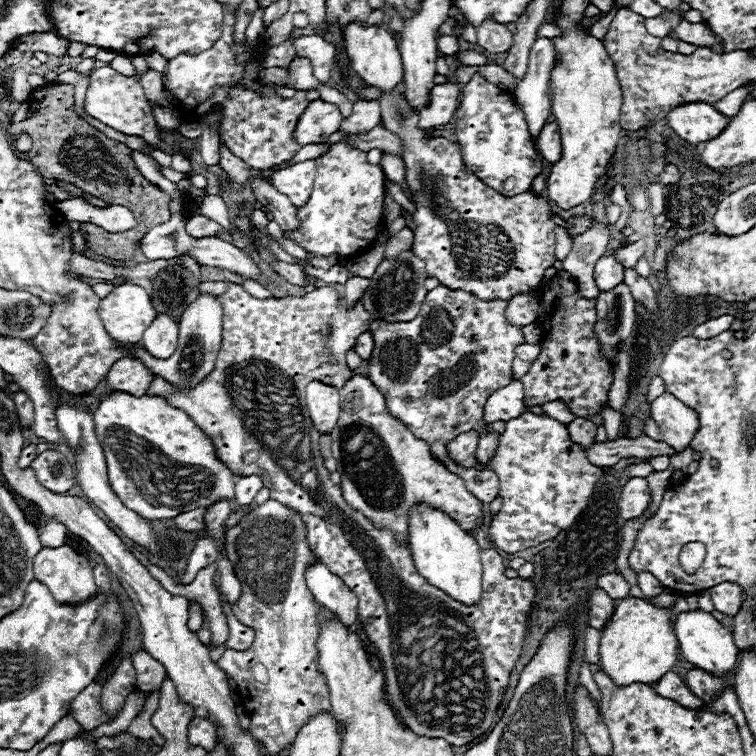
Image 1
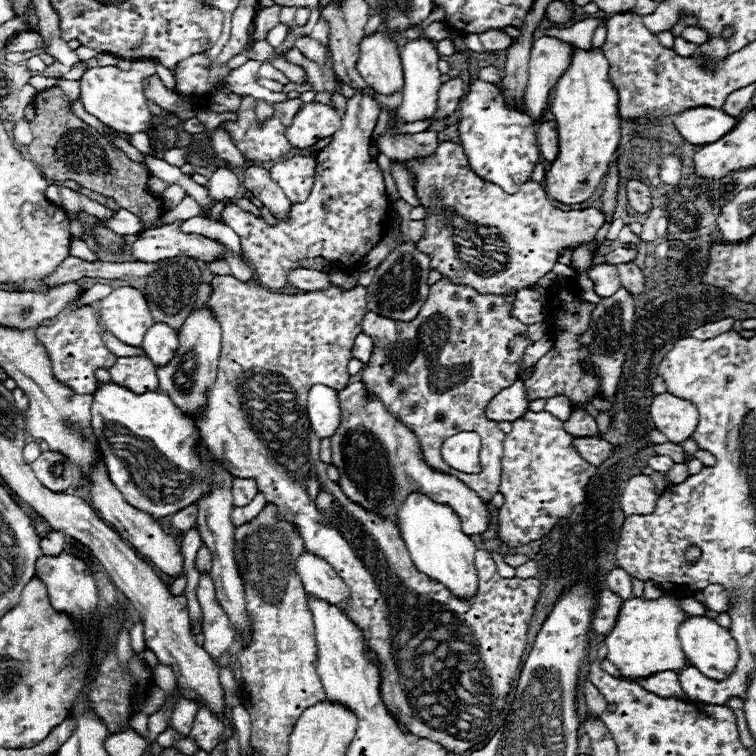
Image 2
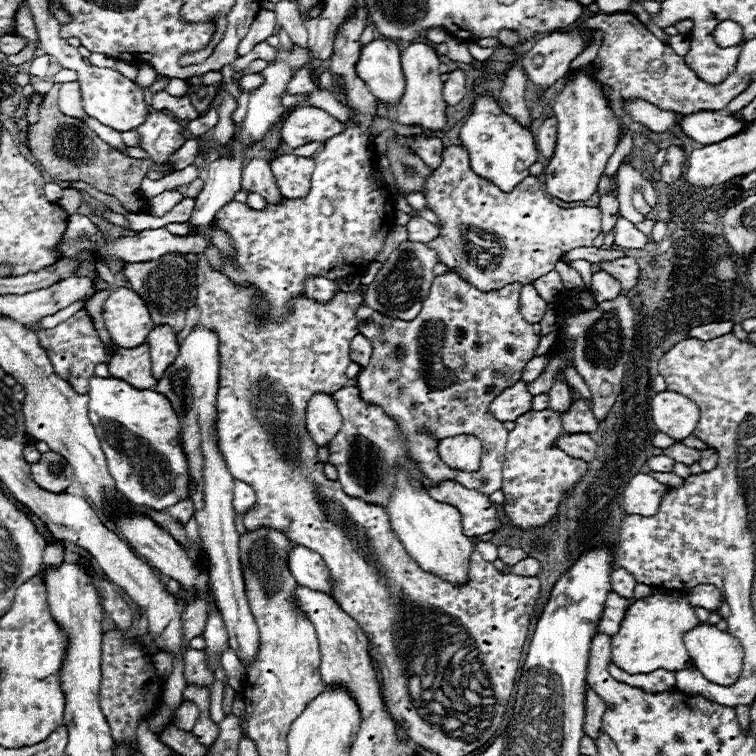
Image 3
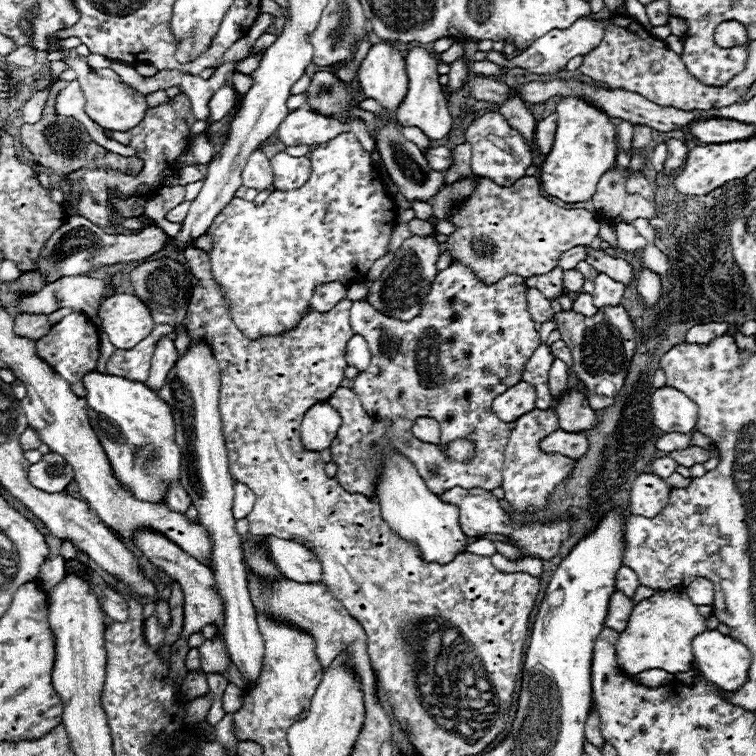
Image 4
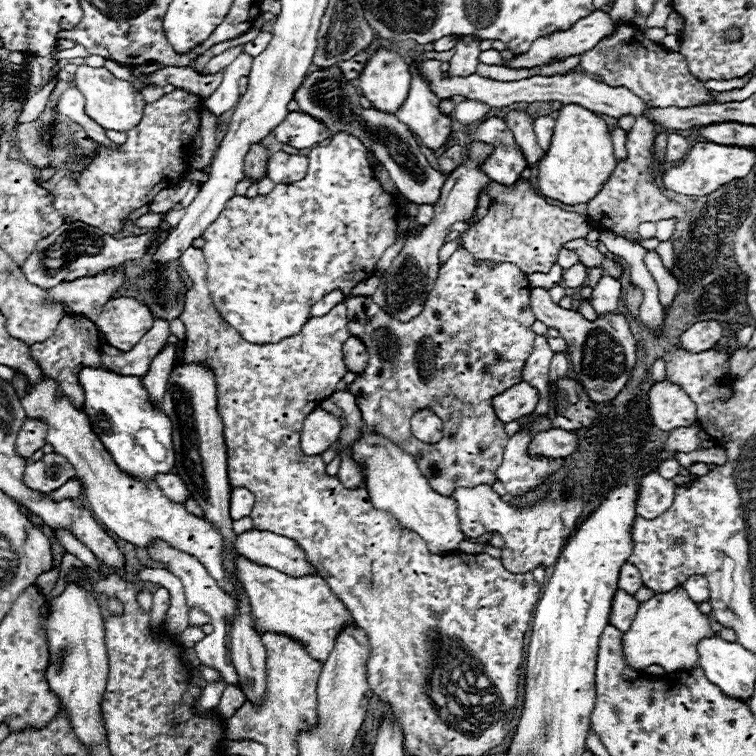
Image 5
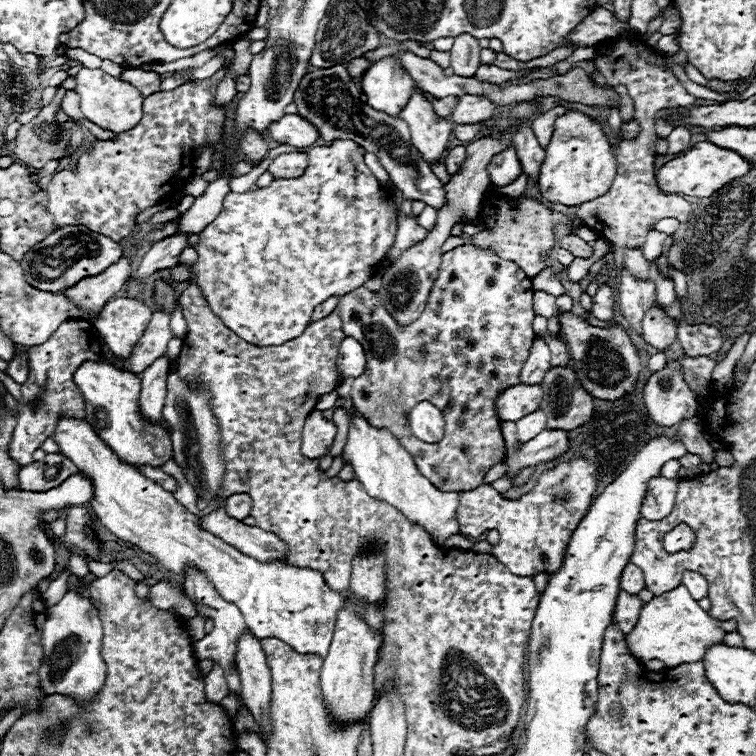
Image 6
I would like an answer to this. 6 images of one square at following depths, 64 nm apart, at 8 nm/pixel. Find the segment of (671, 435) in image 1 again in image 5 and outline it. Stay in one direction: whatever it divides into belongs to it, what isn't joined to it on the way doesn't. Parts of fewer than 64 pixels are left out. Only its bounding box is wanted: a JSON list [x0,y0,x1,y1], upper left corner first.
[648,380,696,432]

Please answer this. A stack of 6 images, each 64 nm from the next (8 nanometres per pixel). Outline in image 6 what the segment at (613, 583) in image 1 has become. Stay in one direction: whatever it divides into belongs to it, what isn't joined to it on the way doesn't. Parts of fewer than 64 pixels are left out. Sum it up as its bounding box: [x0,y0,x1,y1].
[620,562,644,594]

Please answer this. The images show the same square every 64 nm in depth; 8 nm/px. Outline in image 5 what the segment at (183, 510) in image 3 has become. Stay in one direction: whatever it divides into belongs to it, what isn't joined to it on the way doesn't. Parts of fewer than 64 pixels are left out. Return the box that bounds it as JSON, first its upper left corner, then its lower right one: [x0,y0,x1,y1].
[156,474,188,504]

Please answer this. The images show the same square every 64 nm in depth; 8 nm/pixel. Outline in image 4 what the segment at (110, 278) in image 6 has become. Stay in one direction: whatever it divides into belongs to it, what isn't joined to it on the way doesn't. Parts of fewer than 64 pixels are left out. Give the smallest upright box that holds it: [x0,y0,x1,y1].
[16,276,104,316]

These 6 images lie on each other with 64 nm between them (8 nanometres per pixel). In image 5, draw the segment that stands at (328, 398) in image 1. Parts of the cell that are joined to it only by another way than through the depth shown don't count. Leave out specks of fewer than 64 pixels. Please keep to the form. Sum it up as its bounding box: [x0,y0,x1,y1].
[300,406,340,456]

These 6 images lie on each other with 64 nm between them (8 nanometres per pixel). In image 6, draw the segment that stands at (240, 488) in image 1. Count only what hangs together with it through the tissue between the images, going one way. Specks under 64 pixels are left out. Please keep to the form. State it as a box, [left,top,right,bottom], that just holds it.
[226,494,252,520]

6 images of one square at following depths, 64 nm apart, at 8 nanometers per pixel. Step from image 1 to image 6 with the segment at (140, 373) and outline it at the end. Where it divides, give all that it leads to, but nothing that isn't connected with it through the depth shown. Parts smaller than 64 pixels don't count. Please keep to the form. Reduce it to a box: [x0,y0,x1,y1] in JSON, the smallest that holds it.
[104,312,174,374]

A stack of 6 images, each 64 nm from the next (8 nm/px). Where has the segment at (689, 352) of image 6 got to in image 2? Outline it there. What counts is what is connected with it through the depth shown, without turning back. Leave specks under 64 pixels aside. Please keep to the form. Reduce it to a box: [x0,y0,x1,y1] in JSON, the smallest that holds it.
[690,318,734,340]

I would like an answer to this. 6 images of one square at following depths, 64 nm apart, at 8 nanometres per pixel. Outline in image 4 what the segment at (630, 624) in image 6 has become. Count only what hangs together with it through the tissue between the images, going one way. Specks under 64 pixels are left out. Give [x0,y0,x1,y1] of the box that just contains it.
[604,592,634,632]

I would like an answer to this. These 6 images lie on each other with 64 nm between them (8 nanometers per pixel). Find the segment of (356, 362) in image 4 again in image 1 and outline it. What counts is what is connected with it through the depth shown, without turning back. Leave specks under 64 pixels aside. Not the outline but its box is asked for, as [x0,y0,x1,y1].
[356,332,374,360]

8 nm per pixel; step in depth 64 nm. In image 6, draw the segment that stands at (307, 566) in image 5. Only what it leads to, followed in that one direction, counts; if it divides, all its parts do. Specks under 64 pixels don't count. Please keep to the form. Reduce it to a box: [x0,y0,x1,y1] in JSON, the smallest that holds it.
[202,508,288,562]

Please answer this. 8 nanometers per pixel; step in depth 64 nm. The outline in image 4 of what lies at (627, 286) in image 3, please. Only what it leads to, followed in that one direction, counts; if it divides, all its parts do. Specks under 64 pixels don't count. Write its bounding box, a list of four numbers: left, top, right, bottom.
[586,250,634,286]

